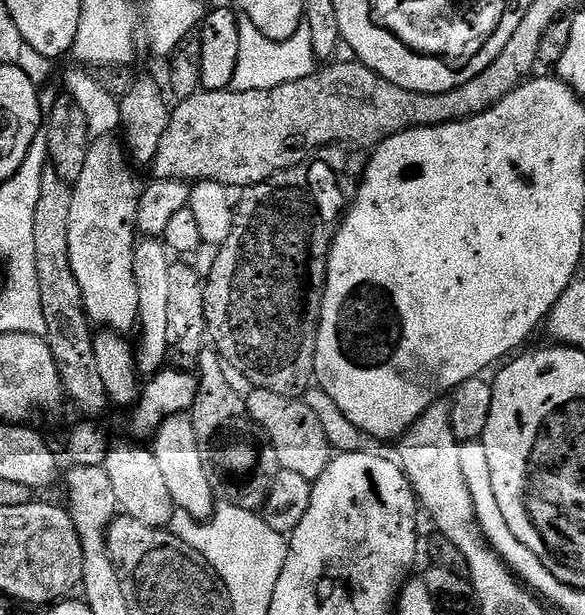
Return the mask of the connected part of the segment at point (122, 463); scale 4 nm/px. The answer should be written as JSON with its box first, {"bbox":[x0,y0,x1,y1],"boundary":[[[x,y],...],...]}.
{"bbox":[103,444,177,530],"boundary":[[[140,444],[131,445],[113,445],[103,463],[106,476],[110,476],[110,485],[114,487],[114,500],[117,507],[127,517],[138,520],[150,528],[163,530],[171,527],[172,518],[177,511],[176,501],[166,489],[166,479],[162,476],[158,460],[152,455],[151,449]]]}

